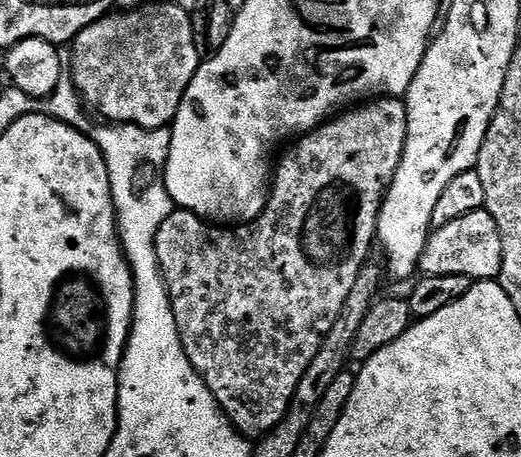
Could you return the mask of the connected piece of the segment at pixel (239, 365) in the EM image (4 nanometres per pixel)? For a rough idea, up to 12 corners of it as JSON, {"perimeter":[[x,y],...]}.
{"perimeter":[[408,108],[279,155],[252,222],[173,209],[182,348],[249,440],[369,261]]}

